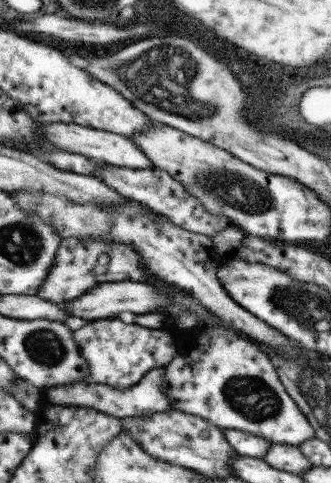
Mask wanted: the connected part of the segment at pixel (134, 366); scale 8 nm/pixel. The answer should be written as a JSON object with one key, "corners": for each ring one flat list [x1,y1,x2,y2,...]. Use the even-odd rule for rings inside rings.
{"corners":[[95,319,72,332,78,353,86,360,88,374,83,384,105,384,123,392,134,387,151,369,164,367,176,355,176,334,163,328,143,328,135,323,124,324,115,320]]}

